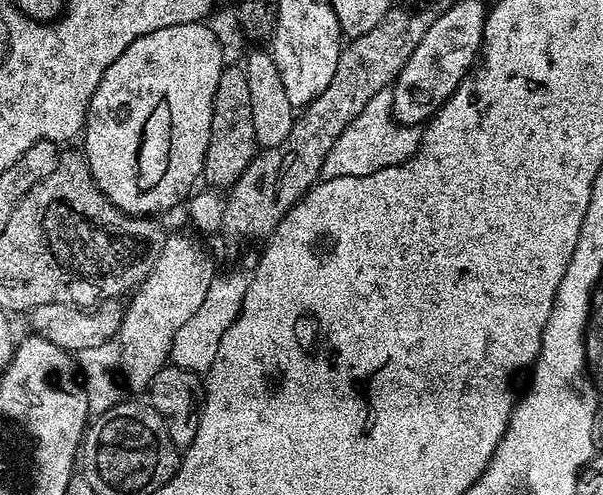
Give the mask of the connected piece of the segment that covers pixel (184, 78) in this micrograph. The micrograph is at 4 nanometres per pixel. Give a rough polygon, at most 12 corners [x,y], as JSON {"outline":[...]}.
{"outline":[[205,22],[100,77],[84,158],[125,215],[202,179],[224,66]]}

